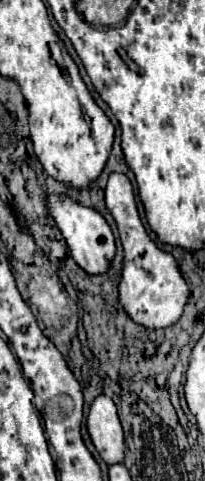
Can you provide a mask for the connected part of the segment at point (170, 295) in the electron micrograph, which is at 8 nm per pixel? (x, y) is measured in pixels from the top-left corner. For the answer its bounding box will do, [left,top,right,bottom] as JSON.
[105,172,189,328]

